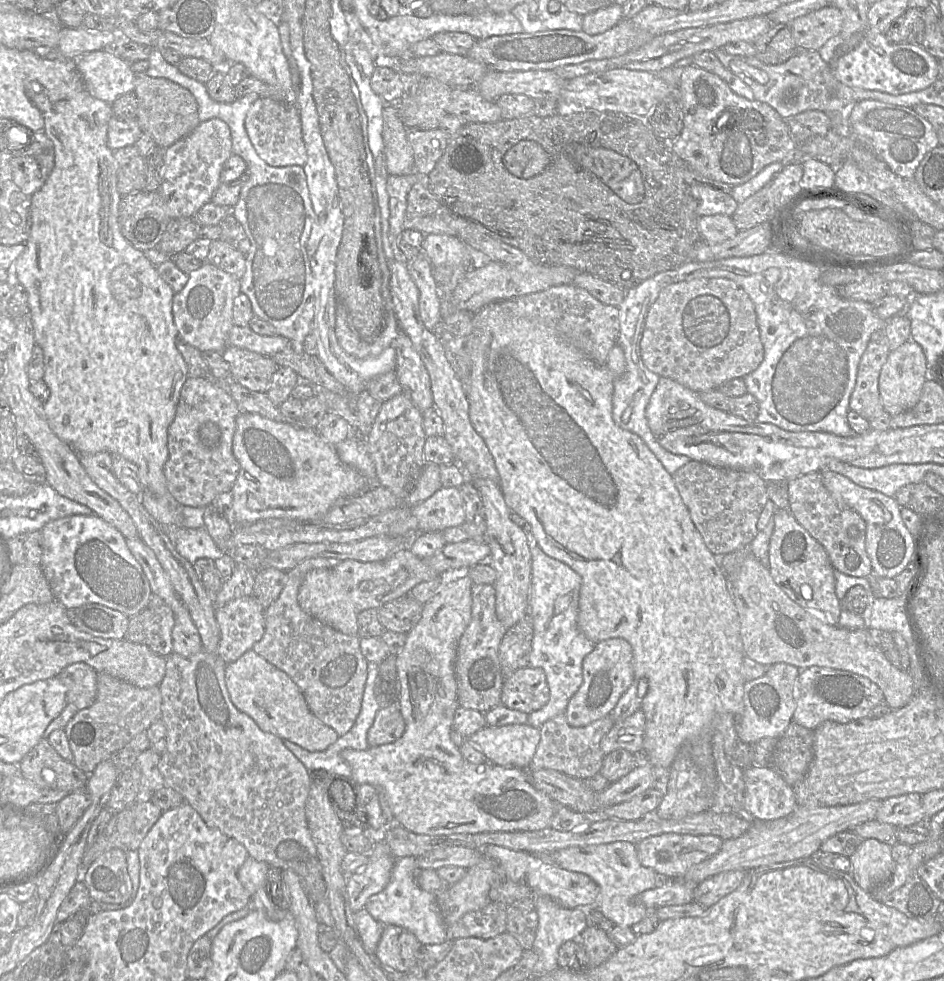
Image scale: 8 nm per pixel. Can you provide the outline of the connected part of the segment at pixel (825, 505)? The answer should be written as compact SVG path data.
M822 471L812 472L787 482L789 511L797 522L826 550L837 571L853 577L868 577L872 572L866 552L866 523L854 510L839 504L825 488Z

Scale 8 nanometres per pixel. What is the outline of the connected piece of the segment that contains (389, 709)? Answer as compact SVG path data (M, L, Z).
M397 704L382 705L367 732L370 747L392 743L402 736L405 722Z

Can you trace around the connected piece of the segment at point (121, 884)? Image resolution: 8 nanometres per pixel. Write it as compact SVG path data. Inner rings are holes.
M113 848L101 854L87 869L84 884L93 902L127 903L132 890L125 852Z

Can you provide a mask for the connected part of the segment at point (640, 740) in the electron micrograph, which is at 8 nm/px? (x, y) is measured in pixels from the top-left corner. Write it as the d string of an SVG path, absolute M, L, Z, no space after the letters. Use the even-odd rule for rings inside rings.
M639 709L613 726L601 741L601 750L606 756L617 749L625 749L631 753L640 754L642 759L646 759L643 752L645 730L646 717Z

